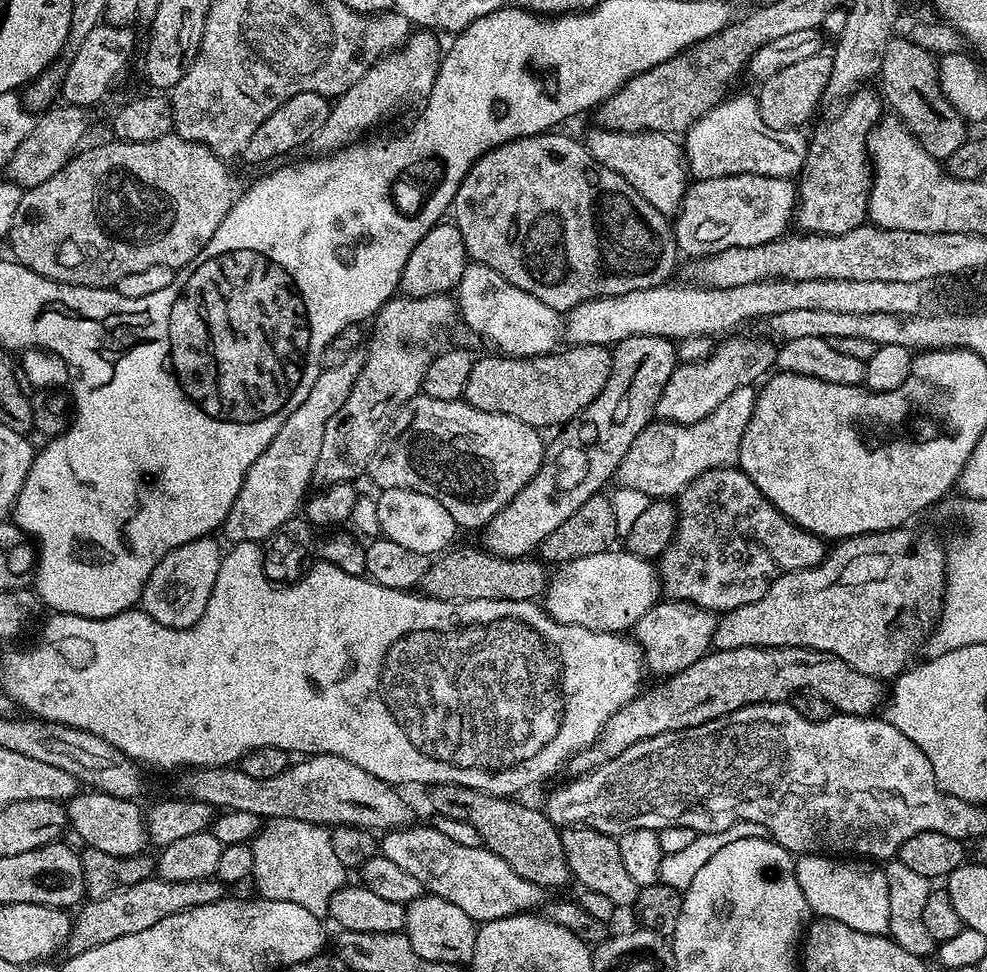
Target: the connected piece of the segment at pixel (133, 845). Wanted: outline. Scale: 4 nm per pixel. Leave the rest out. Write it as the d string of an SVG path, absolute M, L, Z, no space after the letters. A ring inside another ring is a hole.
M101 790L77 791L75 796L66 801L68 823L71 831L76 831L85 840L89 849L96 849L106 855L135 856L141 851L140 848L146 844L146 829L144 816L135 808L131 799L112 797Z

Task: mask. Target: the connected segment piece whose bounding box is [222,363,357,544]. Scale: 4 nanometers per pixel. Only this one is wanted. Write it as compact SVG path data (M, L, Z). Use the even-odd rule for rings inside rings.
M347 363L341 368L324 368L310 394L289 414L278 434L250 466L238 490L238 498L234 498L234 506L230 506L230 514L222 525L222 532L229 536L232 544L263 542L278 526L297 515L309 491L308 483L314 480L326 422L344 405L356 383L357 369L352 367Z

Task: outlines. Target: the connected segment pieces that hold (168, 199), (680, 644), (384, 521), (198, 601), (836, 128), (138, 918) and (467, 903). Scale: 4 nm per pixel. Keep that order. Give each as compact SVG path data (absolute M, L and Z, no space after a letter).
M169 134L158 138L154 142L126 142L125 140L113 139L112 144L100 144L97 148L85 147L69 160L54 178L46 178L38 186L27 189L21 195L16 216L12 219L12 228L6 237L7 243L12 243L11 255L17 264L33 268L38 274L42 274L51 280L57 280L59 284L81 284L87 288L102 288L114 286L126 274L138 274L138 270L146 270L150 266L166 266L173 270L179 270L199 254L214 238L214 230L226 218L229 208L234 203L234 192L232 196L232 184L228 181L228 168L221 157L215 156L205 144L199 144L193 140L184 140L181 136Z
M662 600L662 603L659 601L648 609L636 625L633 625L632 632L644 646L642 656L645 665L649 665L660 678L667 678L707 655L716 621L715 613L698 608L688 601Z
M385 488L375 497L375 504L381 533L398 542L398 546L418 550L424 556L443 553L458 533L458 525L454 518L450 518L450 510L446 510L438 498L430 498L430 494L405 488Z
M202 536L170 550L161 558L158 566L154 566L144 584L139 607L167 628L192 628L200 621L210 602L221 559L222 547L212 536Z
M864 91L853 92L840 109L845 108L825 128L818 129L816 137L808 144L806 166L798 173L794 213L795 227L800 227L797 229L801 233L837 236L865 223L868 207L866 177L870 172L870 164L866 159L868 133L872 131L876 121L881 119L882 104L875 91Z
M151 878L134 885L118 887L104 896L89 899L79 909L81 912L75 913L72 929L69 930L66 941L67 955L80 954L82 950L90 950L94 946L105 944L114 938L122 938L126 934L138 934L142 930L162 922L162 918L184 912L187 908L217 904L219 900L225 899L226 892L224 890L226 890L225 882L215 878L191 880L190 882Z
M434 826L428 828L405 827L403 830L385 831L378 840L379 855L402 866L402 870L414 874L418 882L431 895L441 896L454 906L462 906L470 919L483 922L503 916L515 916L521 910L532 910L543 896L545 889L522 878L498 856L483 846L462 846L454 838L446 838Z

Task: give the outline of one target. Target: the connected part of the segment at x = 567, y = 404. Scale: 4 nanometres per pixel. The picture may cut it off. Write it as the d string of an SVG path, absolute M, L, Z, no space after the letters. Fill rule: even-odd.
M578 344L565 347L565 352L553 350L546 356L529 355L527 358L517 358L503 354L484 356L473 359L472 369L466 378L463 401L483 412L506 414L510 418L518 418L537 430L555 429L575 421L578 413L585 408L591 408L594 398L606 386L608 375L612 369L612 352L602 344Z

